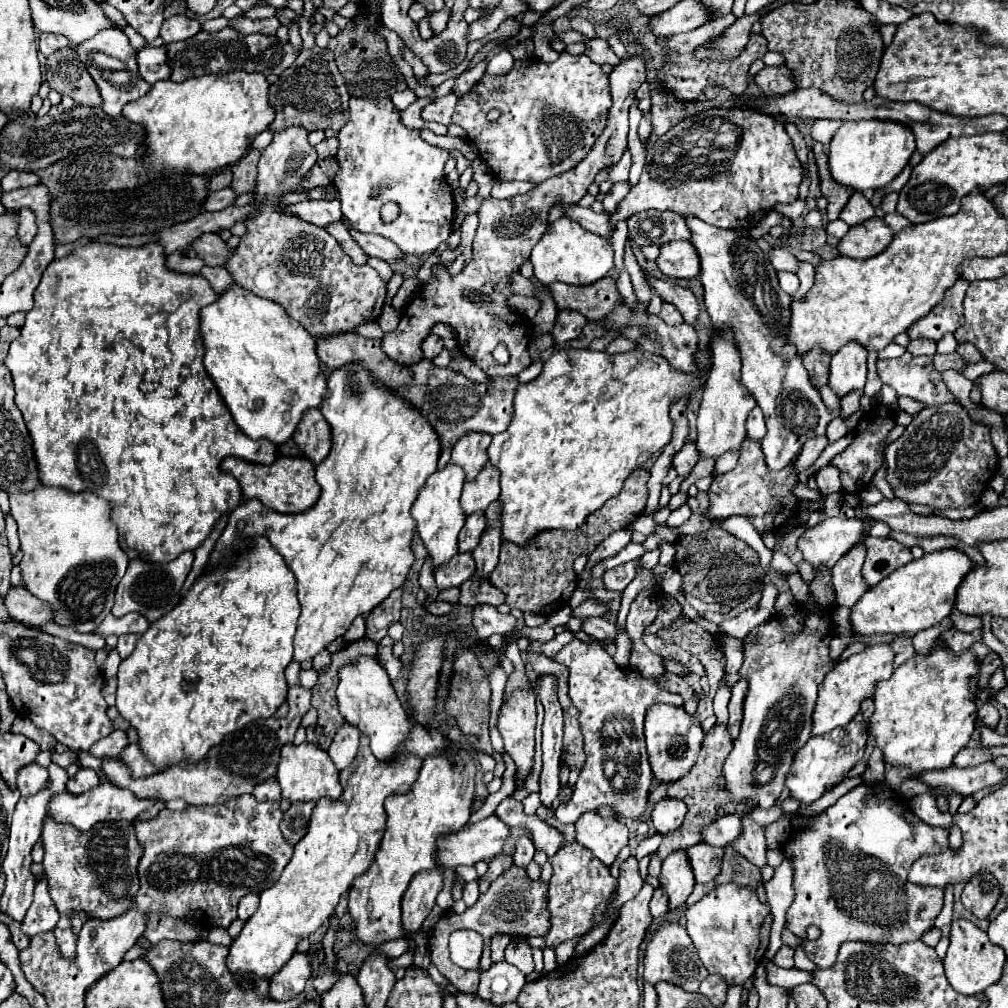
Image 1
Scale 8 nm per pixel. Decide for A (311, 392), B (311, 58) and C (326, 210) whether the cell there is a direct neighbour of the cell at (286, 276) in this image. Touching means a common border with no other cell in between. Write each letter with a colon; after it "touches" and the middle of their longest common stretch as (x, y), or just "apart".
A: touches (279, 305)
B: touches (292, 127)
C: touches (301, 218)

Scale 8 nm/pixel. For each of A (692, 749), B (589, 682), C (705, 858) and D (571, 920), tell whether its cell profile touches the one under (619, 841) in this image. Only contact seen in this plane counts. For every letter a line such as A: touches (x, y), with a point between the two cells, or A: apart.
A: apart
B: touches (582, 812)
C: apart
D: touches (592, 853)

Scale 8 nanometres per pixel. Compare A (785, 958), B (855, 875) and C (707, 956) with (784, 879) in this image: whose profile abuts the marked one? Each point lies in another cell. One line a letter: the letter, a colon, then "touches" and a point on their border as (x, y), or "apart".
A: touches (777, 952)
B: touches (792, 887)
C: touches (770, 928)

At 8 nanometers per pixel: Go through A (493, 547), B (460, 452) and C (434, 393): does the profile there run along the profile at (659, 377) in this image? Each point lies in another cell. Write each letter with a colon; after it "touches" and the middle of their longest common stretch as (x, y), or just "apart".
A: touches (499, 519)
B: touches (487, 449)
C: touches (512, 413)

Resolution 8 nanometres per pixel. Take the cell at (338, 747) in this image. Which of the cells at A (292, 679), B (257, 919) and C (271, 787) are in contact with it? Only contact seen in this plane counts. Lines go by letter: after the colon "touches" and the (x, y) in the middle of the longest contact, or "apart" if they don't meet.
A: apart
B: touches (354, 757)
C: apart

